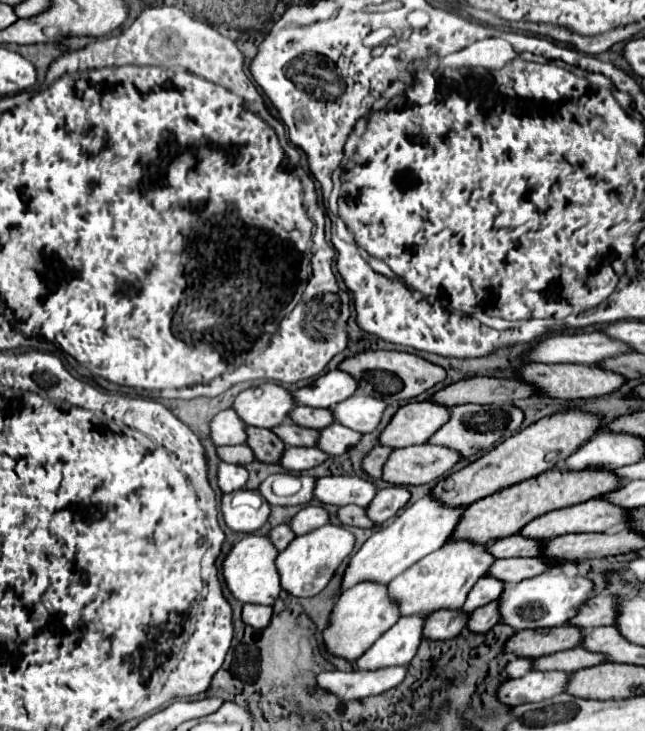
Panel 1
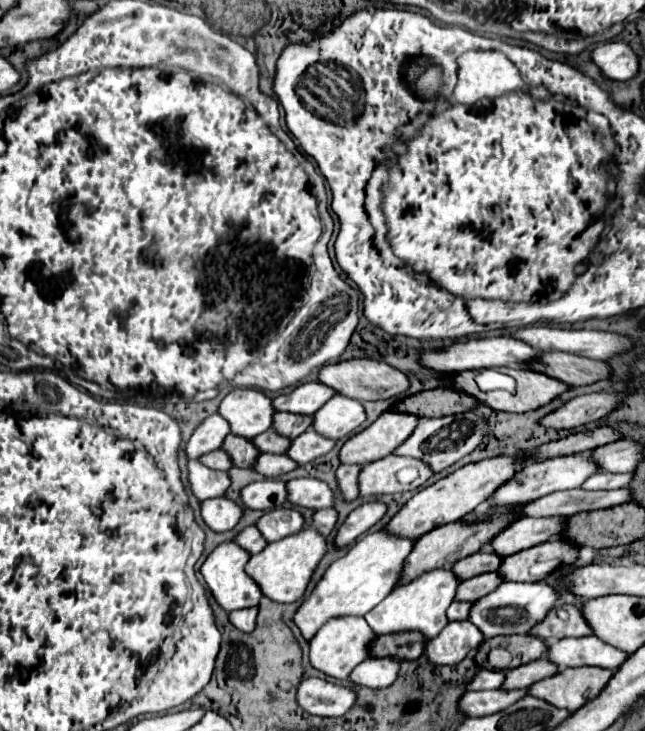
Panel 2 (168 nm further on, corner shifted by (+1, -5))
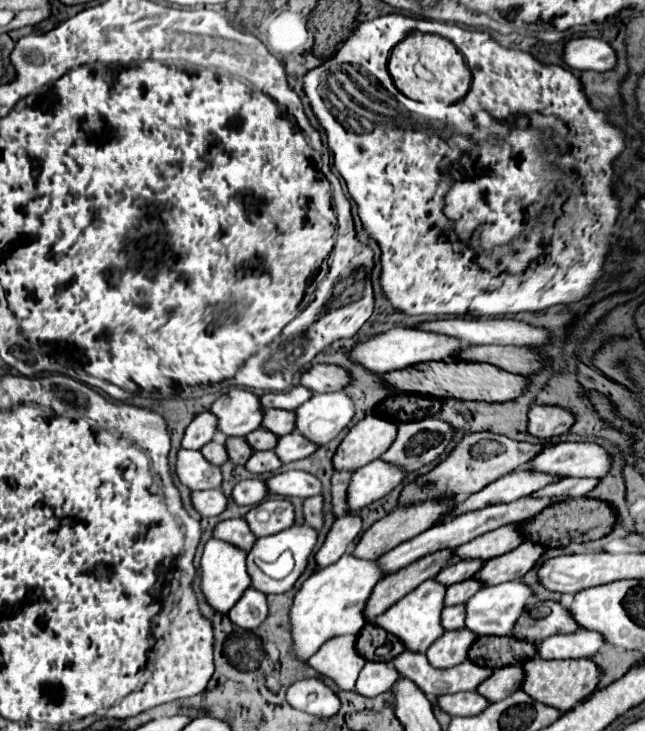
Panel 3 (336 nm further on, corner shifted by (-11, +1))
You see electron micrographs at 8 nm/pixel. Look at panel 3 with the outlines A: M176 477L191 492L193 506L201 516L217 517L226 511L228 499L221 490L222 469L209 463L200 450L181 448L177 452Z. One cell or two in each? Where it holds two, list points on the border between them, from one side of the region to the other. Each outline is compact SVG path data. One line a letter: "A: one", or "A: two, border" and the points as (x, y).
A: two, border (220, 489), (206, 489), (192, 491)

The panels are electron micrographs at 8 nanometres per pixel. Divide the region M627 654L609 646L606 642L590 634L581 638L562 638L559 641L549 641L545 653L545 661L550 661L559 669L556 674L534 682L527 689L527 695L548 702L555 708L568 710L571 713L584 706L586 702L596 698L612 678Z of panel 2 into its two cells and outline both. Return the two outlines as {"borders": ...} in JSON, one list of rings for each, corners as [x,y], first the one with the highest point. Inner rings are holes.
{"borders":[[[[590,634],[581,638],[562,638],[549,641],[545,661],[550,661],[559,670],[569,667],[600,667],[616,671],[627,654],[609,646],[606,642]]],[[[569,667],[534,682],[527,695],[572,713],[600,695],[612,675],[613,671],[600,667]]]]}

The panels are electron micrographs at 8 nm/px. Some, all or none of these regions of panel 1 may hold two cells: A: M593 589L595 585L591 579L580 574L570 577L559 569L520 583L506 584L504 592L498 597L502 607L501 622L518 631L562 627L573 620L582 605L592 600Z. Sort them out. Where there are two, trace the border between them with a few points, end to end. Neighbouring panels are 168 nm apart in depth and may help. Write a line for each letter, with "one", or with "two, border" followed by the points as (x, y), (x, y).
A: one

